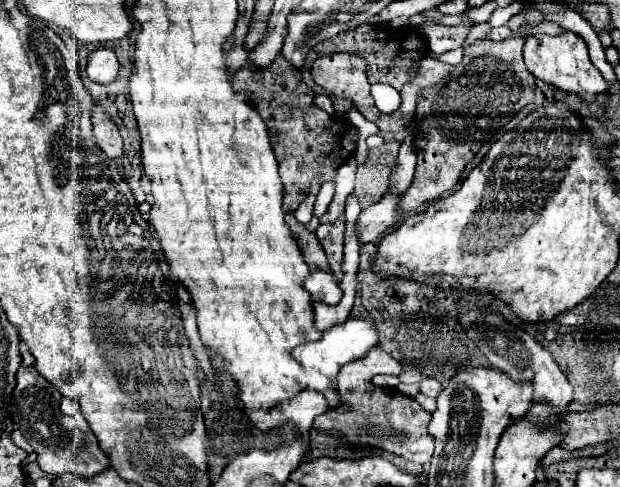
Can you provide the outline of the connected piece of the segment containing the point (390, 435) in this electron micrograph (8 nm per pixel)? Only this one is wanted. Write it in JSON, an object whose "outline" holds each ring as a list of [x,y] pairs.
{"outline":[[[355,360],[341,368],[337,376],[337,390],[343,400],[343,406],[327,410],[325,414],[317,416],[313,428],[317,430],[331,430],[333,424],[339,424],[341,438],[347,438],[349,444],[355,446],[377,446],[385,452],[397,454],[405,460],[417,464],[429,464],[433,456],[433,436],[427,430],[431,414],[425,412],[413,398],[401,394],[397,388],[379,388],[369,378],[365,378],[363,370],[367,370],[369,362]]]}

